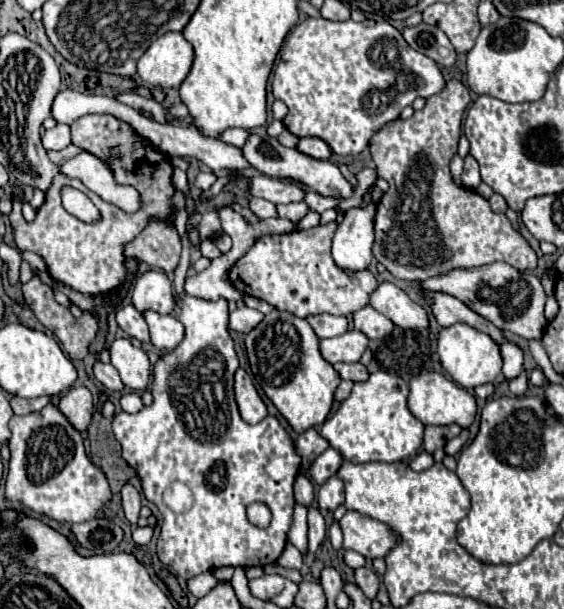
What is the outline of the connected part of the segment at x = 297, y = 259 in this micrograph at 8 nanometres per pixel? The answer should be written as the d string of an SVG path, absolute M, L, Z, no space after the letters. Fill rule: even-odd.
M330 222L304 232L264 236L230 268L230 282L240 292L252 294L258 300L264 300L278 310L288 310L300 318L324 312L348 316L368 304L378 282L370 270L342 272L342 268L334 264L330 256L334 230L336 222Z

